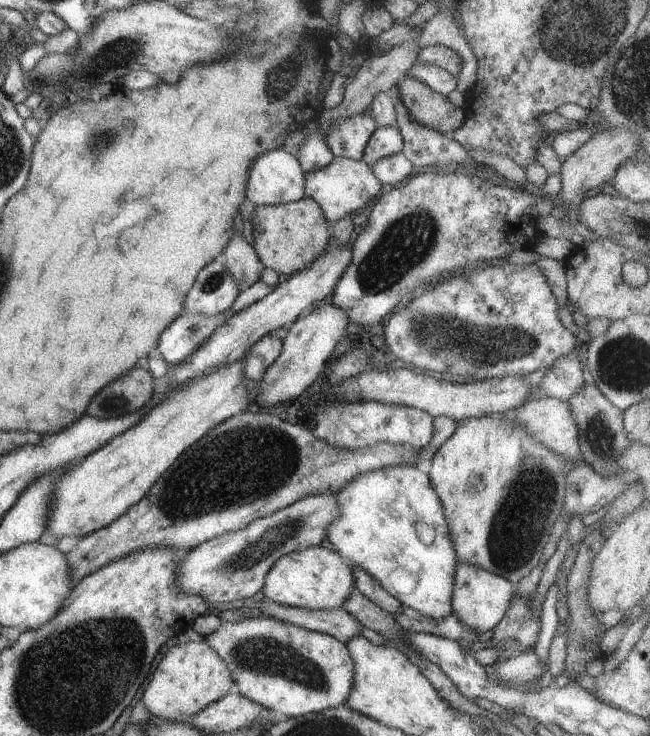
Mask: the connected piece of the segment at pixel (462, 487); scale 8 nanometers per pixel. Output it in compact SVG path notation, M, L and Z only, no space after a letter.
M494 413L459 422L453 435L435 452L428 478L442 502L458 564L472 564L516 585L541 562L542 550L565 503L566 478L571 468L557 452L532 440L528 430L512 417L510 413Z

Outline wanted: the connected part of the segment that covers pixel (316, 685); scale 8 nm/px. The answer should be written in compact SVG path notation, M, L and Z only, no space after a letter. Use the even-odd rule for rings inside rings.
M258 616L238 622L224 622L217 630L205 636L205 639L206 644L210 644L210 648L218 652L218 656L229 666L230 676L238 686L238 693L268 710L274 709L290 718L318 714L326 708L346 705L346 698L354 688L355 662L346 643L326 633L300 628L272 617Z

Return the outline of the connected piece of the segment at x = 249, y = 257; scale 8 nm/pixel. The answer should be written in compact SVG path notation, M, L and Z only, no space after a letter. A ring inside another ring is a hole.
M234 231L230 242L226 244L220 259L223 259L226 270L232 280L238 284L240 292L244 292L253 284L260 281L264 264L256 254L255 248L250 245L242 234Z

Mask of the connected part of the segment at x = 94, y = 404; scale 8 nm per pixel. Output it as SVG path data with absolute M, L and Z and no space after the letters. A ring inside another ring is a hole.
M138 364L130 372L102 388L88 406L88 414L100 420L126 416L150 404L152 374Z

